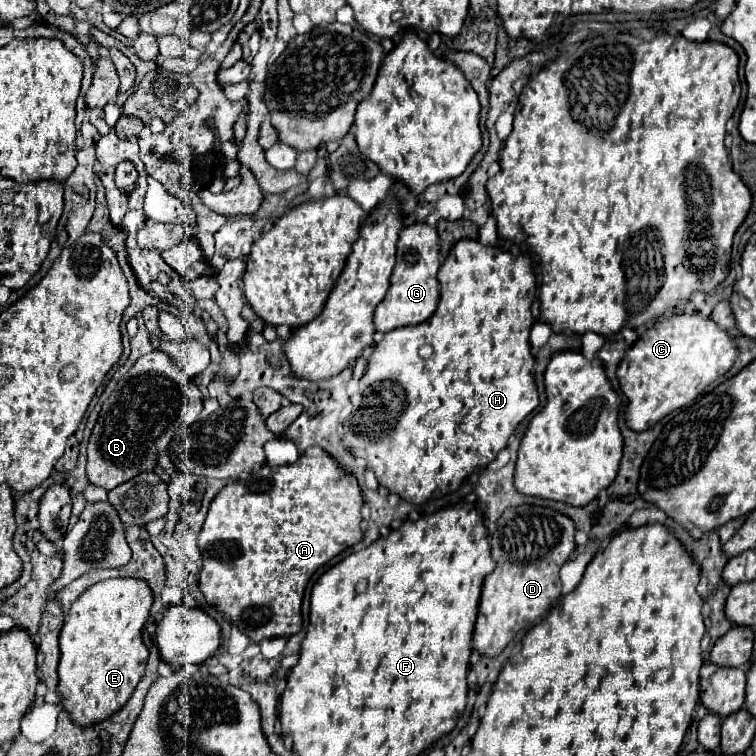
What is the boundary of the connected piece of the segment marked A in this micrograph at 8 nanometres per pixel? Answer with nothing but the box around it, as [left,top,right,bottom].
[197,446,363,644]

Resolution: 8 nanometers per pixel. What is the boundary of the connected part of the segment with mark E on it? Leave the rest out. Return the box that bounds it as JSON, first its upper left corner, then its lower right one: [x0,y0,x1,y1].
[57,578,151,726]

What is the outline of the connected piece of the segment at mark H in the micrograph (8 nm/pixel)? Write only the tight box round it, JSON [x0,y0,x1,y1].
[343,238,539,504]

